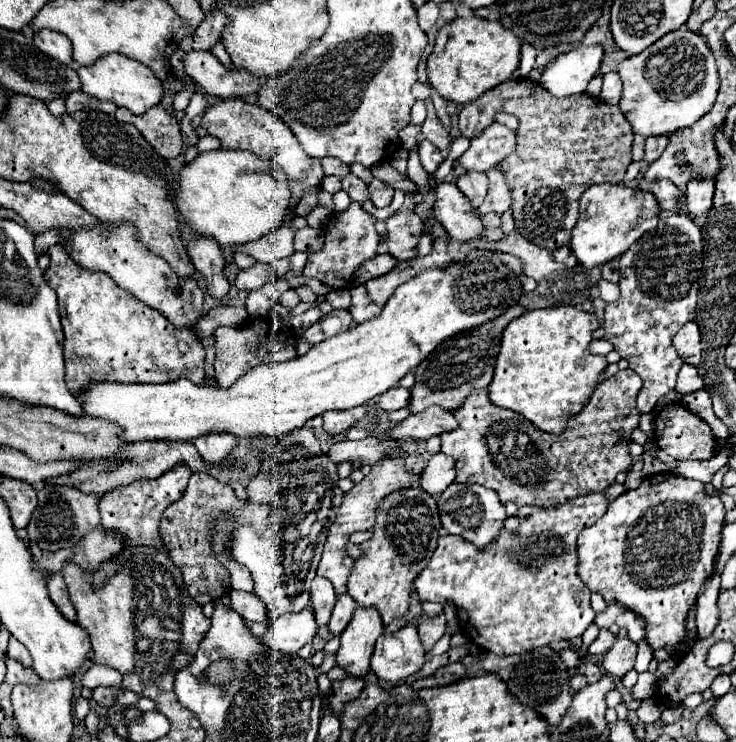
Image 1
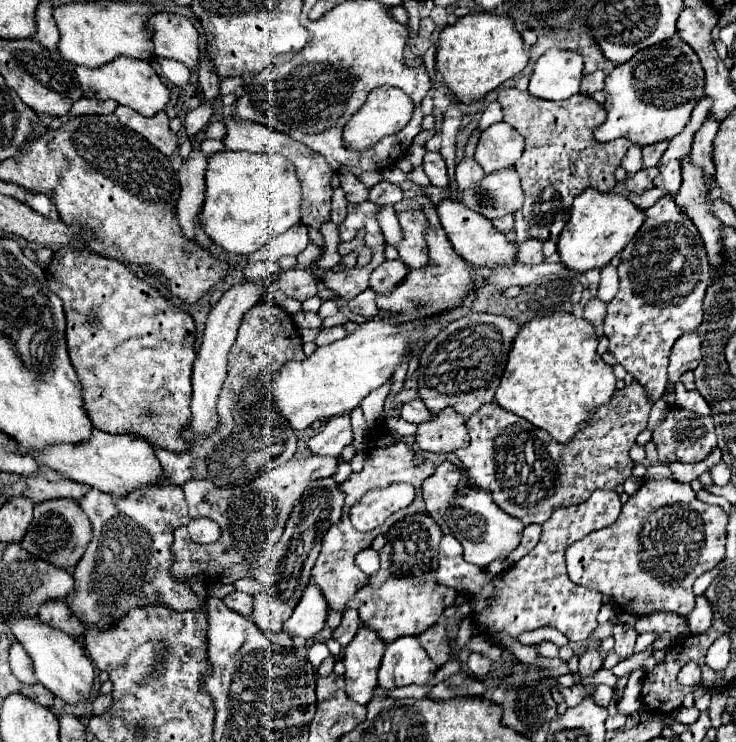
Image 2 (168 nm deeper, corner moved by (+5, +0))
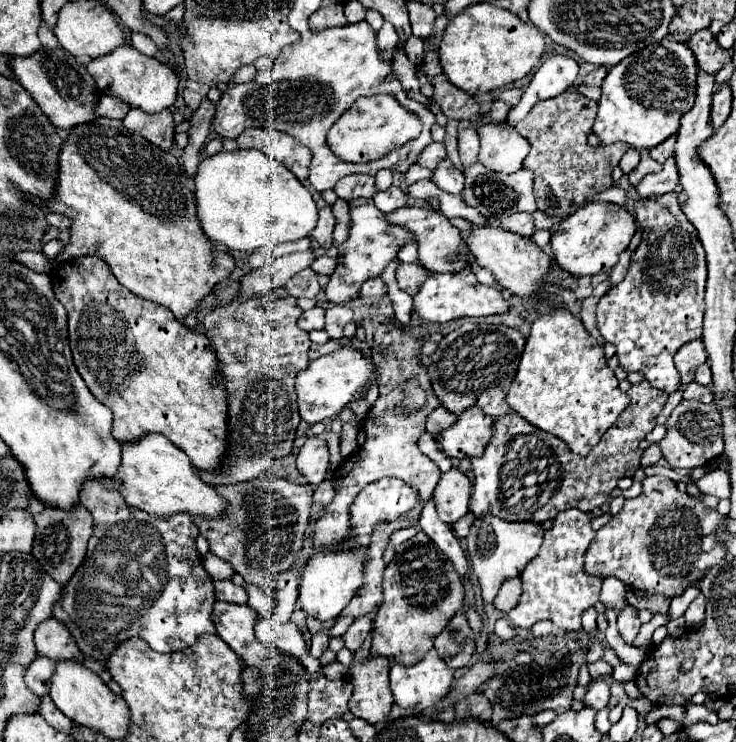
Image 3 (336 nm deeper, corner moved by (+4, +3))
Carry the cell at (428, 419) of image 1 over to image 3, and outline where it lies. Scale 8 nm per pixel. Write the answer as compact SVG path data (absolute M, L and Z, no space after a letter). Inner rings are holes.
M479 407L467 409L459 415L457 423L443 431L437 441L441 443L447 457L479 457L493 437L493 417L485 415Z

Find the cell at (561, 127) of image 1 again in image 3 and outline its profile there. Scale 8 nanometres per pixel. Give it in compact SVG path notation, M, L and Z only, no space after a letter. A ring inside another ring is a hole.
M573 89L553 99L539 101L529 115L515 125L515 129L531 143L531 153L527 155L523 167L535 173L533 193L537 207L551 217L567 217L581 207L587 197L609 189L613 185L611 171L619 165L621 157L629 149L625 143L589 147L587 133L593 125L595 113L597 103Z

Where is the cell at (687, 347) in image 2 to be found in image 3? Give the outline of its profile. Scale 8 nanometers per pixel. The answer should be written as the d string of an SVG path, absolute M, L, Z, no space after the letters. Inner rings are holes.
M691 341L689 345L683 345L677 355L675 355L675 367L681 375L683 385L687 385L689 381L695 379L695 371L699 365L703 365L707 361L707 353L701 341Z

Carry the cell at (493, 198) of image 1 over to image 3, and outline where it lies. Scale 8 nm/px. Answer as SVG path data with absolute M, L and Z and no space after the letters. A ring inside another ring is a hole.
M473 163L465 173L465 189L463 189L463 199L473 205L479 213L491 219L501 219L507 215L513 215L517 211L527 211L533 213L537 211L537 203L533 197L533 173L529 169L521 169L511 175L495 173L485 169L481 163Z

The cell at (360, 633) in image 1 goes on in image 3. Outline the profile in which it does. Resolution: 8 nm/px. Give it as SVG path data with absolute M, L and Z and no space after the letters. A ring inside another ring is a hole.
M369 657L365 663L349 669L353 683L349 709L355 717L361 717L371 725L387 721L393 707L389 665L391 661L387 657Z

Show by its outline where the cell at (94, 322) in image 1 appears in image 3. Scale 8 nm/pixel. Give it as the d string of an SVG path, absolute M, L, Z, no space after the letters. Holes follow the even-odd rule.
M77 257L61 263L51 271L57 301L69 315L69 345L75 367L97 401L113 411L113 437L121 443L137 441L145 433L161 433L175 447L183 449L191 463L201 469L217 469L221 453L225 453L227 431L227 393L225 383L217 379L217 357L211 341L187 329L169 309L145 301L125 289L109 265L99 257Z

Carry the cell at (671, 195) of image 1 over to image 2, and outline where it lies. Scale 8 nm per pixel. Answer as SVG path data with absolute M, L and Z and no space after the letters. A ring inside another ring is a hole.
M642 168L640 172L636 172L636 174L632 174L632 176L626 178L626 188L628 188L632 194L640 196L640 194L644 194L646 190L654 188L654 178L656 178L656 176L658 176L658 168Z

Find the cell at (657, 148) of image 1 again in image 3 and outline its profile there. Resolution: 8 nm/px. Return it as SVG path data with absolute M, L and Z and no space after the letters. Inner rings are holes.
M673 135L673 137L669 137L669 139L665 139L661 145L657 145L657 147L653 147L649 153L651 153L651 157L655 159L655 161L659 161L659 163L665 163L671 155L673 155L673 147L675 147L675 141L677 141L677 135Z

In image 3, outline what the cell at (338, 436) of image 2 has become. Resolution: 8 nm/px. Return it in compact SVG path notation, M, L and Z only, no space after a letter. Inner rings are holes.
M311 437L299 449L297 455L297 469L311 485L319 485L325 479L329 465L329 451L321 437Z

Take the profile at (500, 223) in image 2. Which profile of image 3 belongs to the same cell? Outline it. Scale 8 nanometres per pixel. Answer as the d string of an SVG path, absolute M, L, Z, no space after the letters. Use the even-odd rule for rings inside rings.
M515 213L509 215L505 219L501 219L501 227L525 237L531 237L535 233L535 223L533 223L533 215L529 213Z

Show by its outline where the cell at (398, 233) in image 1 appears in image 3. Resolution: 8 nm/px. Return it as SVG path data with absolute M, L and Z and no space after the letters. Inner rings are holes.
M403 207L403 209L389 213L387 217L389 217L391 225L401 225L415 235L417 245L419 245L419 263L425 269L429 269L431 273L455 273L455 271L461 271L465 267L475 265L475 257L473 257L473 253L469 253L467 241L463 239L461 231L455 229L443 213L433 211L429 207L425 207L425 209Z

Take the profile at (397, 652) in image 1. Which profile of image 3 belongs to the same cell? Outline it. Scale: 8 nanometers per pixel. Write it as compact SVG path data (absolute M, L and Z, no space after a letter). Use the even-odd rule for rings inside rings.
M431 649L417 665L411 665L411 667L405 667L397 661L391 663L391 691L393 691L395 703L401 709L417 711L417 715L429 713L439 701L447 697L447 693L451 691L453 677L455 677L455 671L449 669L445 661L441 661L441 657L437 657L435 649Z

